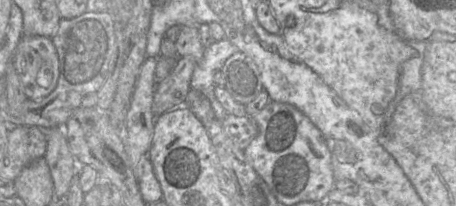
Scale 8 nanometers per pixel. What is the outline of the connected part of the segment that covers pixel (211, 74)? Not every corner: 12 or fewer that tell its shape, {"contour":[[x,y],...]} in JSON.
{"contour":[[228,40],[205,48],[191,88],[214,101],[215,74],[239,49]]}

